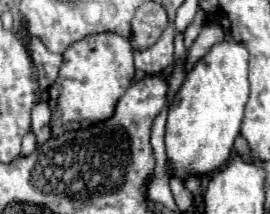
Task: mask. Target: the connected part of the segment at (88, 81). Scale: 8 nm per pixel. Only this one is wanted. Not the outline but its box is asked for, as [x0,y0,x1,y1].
[48,32,134,130]

